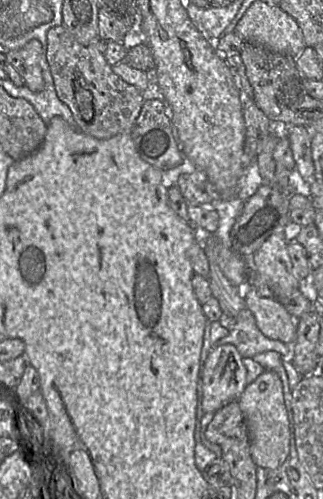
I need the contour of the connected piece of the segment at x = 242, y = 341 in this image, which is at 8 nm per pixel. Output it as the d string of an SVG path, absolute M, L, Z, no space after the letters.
M246 307L236 317L236 324L229 334L217 342L211 343L211 346L216 347L223 344L234 345L245 358L268 351L278 352L284 357L292 357L294 349L294 342L284 343L266 337L257 327L252 312Z

